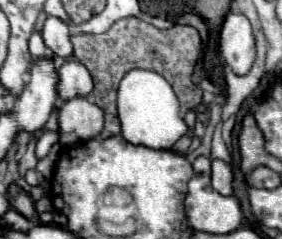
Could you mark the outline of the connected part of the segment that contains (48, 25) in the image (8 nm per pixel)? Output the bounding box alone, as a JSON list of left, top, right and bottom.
[43,17,73,57]

